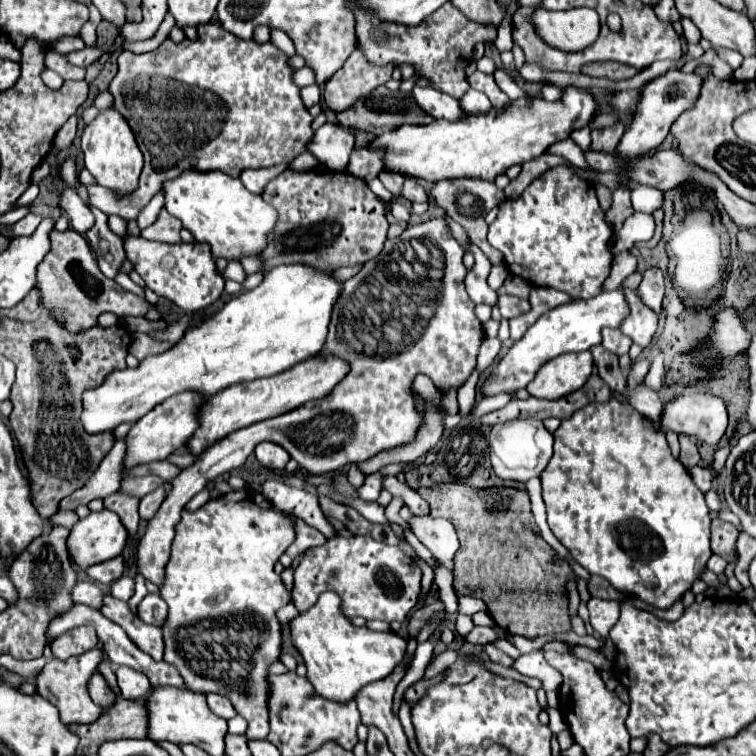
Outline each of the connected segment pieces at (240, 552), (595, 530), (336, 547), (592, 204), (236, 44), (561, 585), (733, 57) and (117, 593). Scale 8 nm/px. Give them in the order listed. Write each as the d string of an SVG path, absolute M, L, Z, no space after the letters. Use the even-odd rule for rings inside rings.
M249 488L229 492L217 500L209 500L195 512L183 512L177 526L177 536L173 540L171 558L165 566L165 582L159 590L163 600L169 604L167 620L161 626L165 640L163 660L179 670L187 690L199 694L215 692L229 698L237 714L249 722L245 732L249 740L263 740L269 734L267 670L273 662L279 662L283 654L277 610L291 600L281 576L273 572L273 564L293 544L293 540L295 518L289 512L275 508L261 492Z
M611 396L609 402L593 402L583 406L581 410L577 410L571 418L561 420L561 426L553 432L555 436L555 454L551 458L551 462L547 464L547 468L541 474L541 486L543 486L543 500L547 506L547 524L551 528L551 532L555 534L555 538L571 552L571 556L589 572L589 574L599 574L603 578L607 578L617 590L631 594L655 608L671 608L673 602L677 598L683 596L685 590L691 588L691 584L699 578L701 572L706 570L707 560L711 556L711 548L709 548L709 526L711 526L711 516L709 516L709 508L705 504L705 494L693 484L691 476L687 474L687 470L683 468L683 464L671 454L667 440L665 440L665 432L657 430L651 422L647 422L637 410L633 410L627 402L617 400L615 396ZM641 564L649 564L651 570L651 582L643 582L643 578L639 576L639 568Z
M349 536L349 538L331 538L323 546L311 548L305 558L295 568L293 584L293 604L299 612L309 610L321 592L333 590L341 598L341 612L345 618L361 616L365 620L385 620L385 622L403 622L405 616L417 606L417 596L421 592L421 568L411 562L397 546L385 542L375 542L371 536Z
M557 166L533 180L519 198L499 204L499 214L489 226L487 240L505 256L505 264L513 276L519 276L533 286L555 288L569 294L573 300L587 300L601 294L603 282L607 280L613 262L607 246L613 238L613 228L603 218L605 212L597 202L593 184L579 178L573 168Z
M201 24L197 28L199 38L175 44L169 38L163 44L147 54L133 54L121 52L119 56L119 72L109 84L109 94L113 96L115 110L131 124L133 134L139 136L141 142L141 114L133 112L127 106L127 96L123 86L137 80L139 76L163 76L173 78L185 84L203 86L205 90L217 92L225 106L227 116L223 120L221 132L207 140L207 148L187 150L187 152L153 152L151 148L141 150L145 158L145 168L139 180L139 190L131 194L131 198L123 198L123 202L115 202L111 198L111 190L101 188L99 184L85 186L89 196L89 206L105 212L117 214L125 220L135 220L137 214L145 208L145 204L161 190L163 180L171 180L181 170L195 168L195 170L221 170L231 176L239 176L247 168L269 168L277 164L289 164L293 158L307 150L309 140L313 138L311 122L313 116L305 108L299 86L293 82L295 68L289 66L289 56L279 50L273 42L257 44L255 40L241 40L235 34L223 30L219 24Z
M439 484L435 488L421 488L419 494L429 502L431 516L449 520L459 534L461 548L455 554L455 582L453 582L457 594L473 594L477 598L487 600L487 612L501 630L509 630L511 634L519 634L529 640L571 630L565 584L569 578L575 578L575 574L565 560L553 558L555 550L543 538L537 538L533 534L529 526L531 502L525 490L515 488L475 490L463 484Z
M720 48L716 53L722 60L727 62L734 71L738 69L743 62L743 56L737 51Z
M123 576L123 578L119 578L119 580L115 580L111 584L111 596L117 598L117 600L125 600L127 602L133 596L133 586L135 586L133 578Z

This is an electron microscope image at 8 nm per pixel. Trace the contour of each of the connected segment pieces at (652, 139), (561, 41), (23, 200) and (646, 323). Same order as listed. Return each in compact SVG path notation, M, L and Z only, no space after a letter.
M669 70L669 72L653 78L651 82L647 82L641 88L639 106L635 110L631 126L627 128L627 132L623 134L623 138L617 146L617 154L623 154L623 158L635 158L635 154L647 154L655 146L659 146L667 138L669 128L677 120L677 116L695 106L701 86L703 86L703 78L699 74L695 74L695 72L685 74L681 70Z
M573 8L565 12L537 10L533 22L539 36L563 52L583 50L599 36L599 16L591 8Z
M31 183L29 188L22 194L19 200L17 200L15 207L18 208L21 206L30 205L39 195L39 192L39 184Z
M625 290L625 294L627 302L631 302L631 314L625 318L621 332L627 334L635 344L645 348L657 330L657 314L651 312L631 290Z

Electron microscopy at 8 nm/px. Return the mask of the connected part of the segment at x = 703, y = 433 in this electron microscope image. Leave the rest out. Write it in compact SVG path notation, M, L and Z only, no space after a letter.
M695 390L665 406L661 426L715 446L727 430L727 404L719 396Z

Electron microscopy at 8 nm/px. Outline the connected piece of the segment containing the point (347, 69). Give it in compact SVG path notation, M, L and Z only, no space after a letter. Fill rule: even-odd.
M357 48L325 84L323 98L331 110L345 110L351 106L351 102L355 102L355 98L369 94L377 86L391 80L391 72L393 66L371 66L363 58L363 52Z

